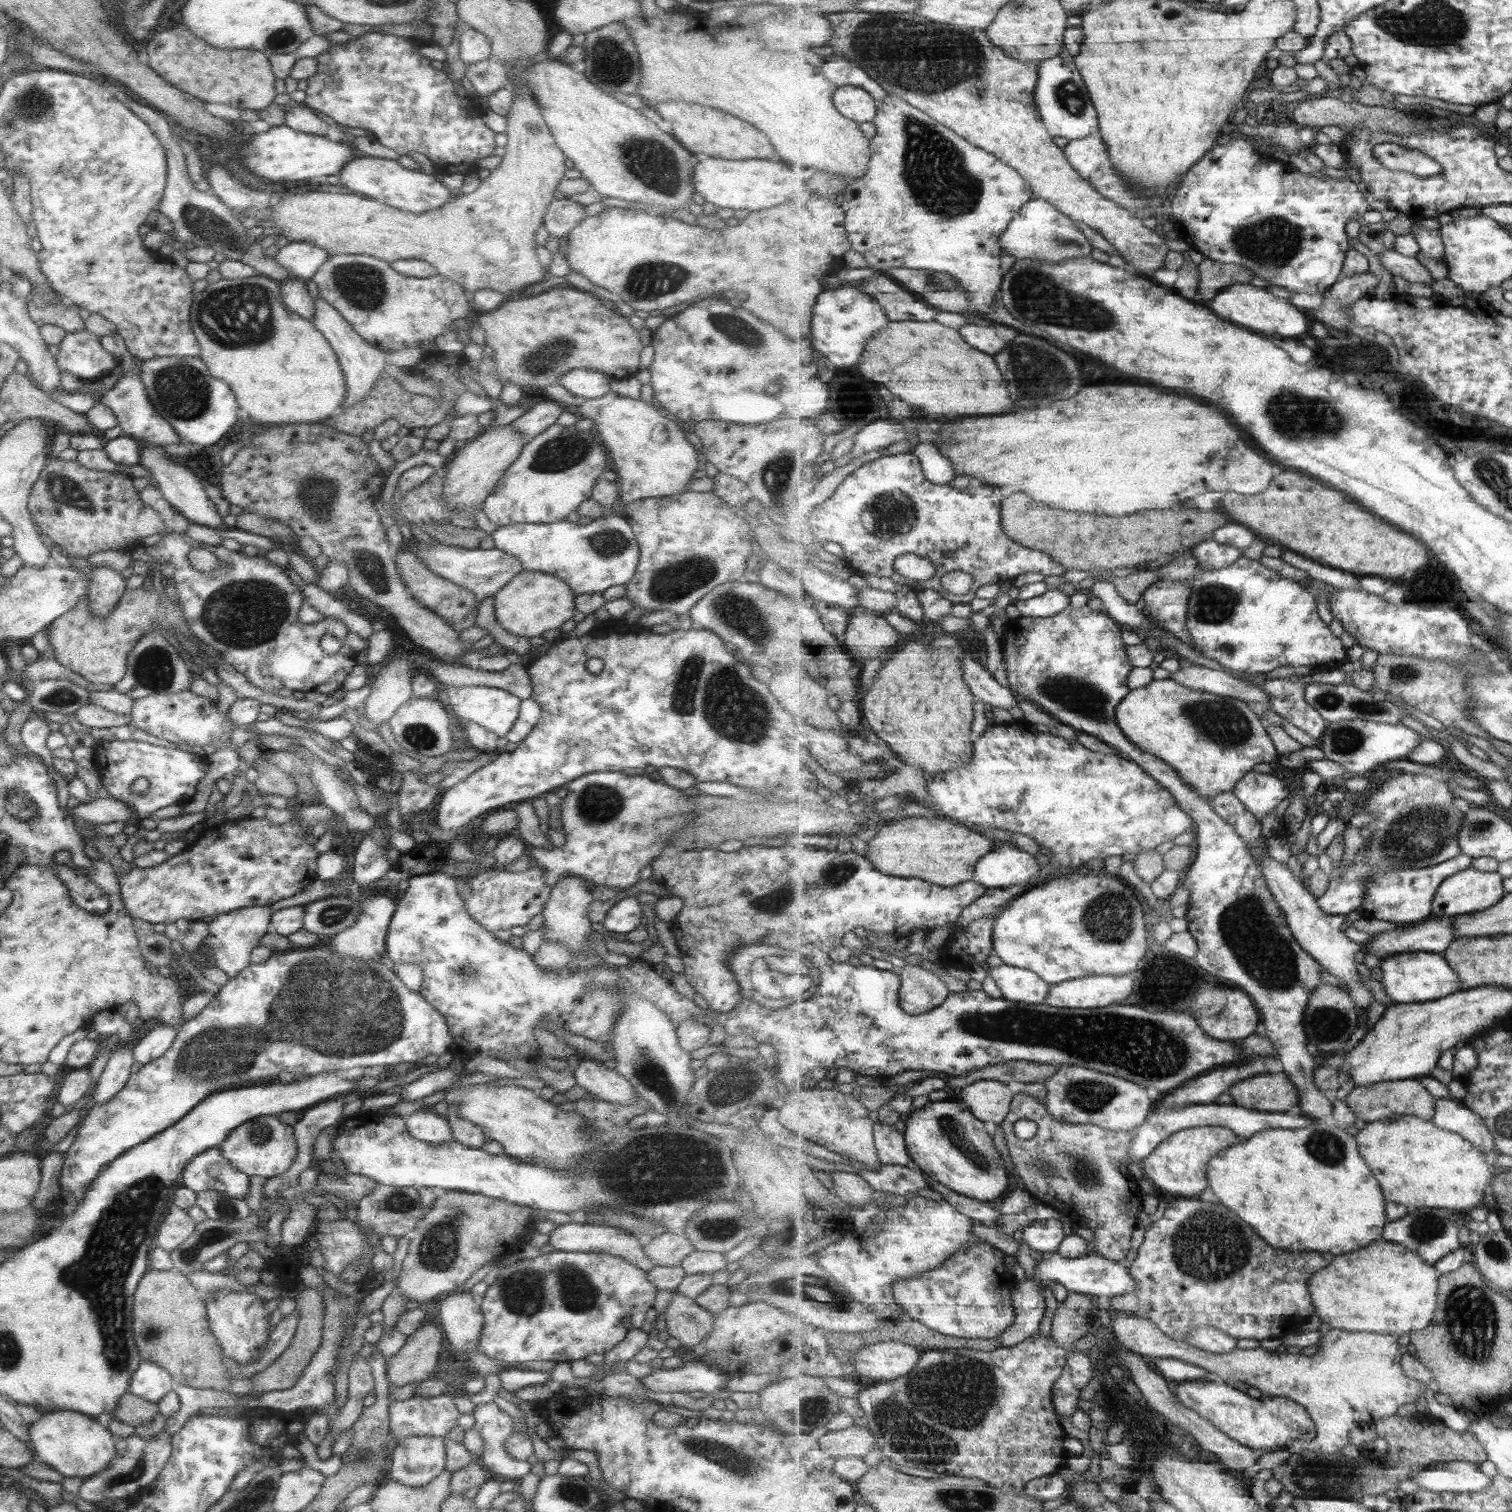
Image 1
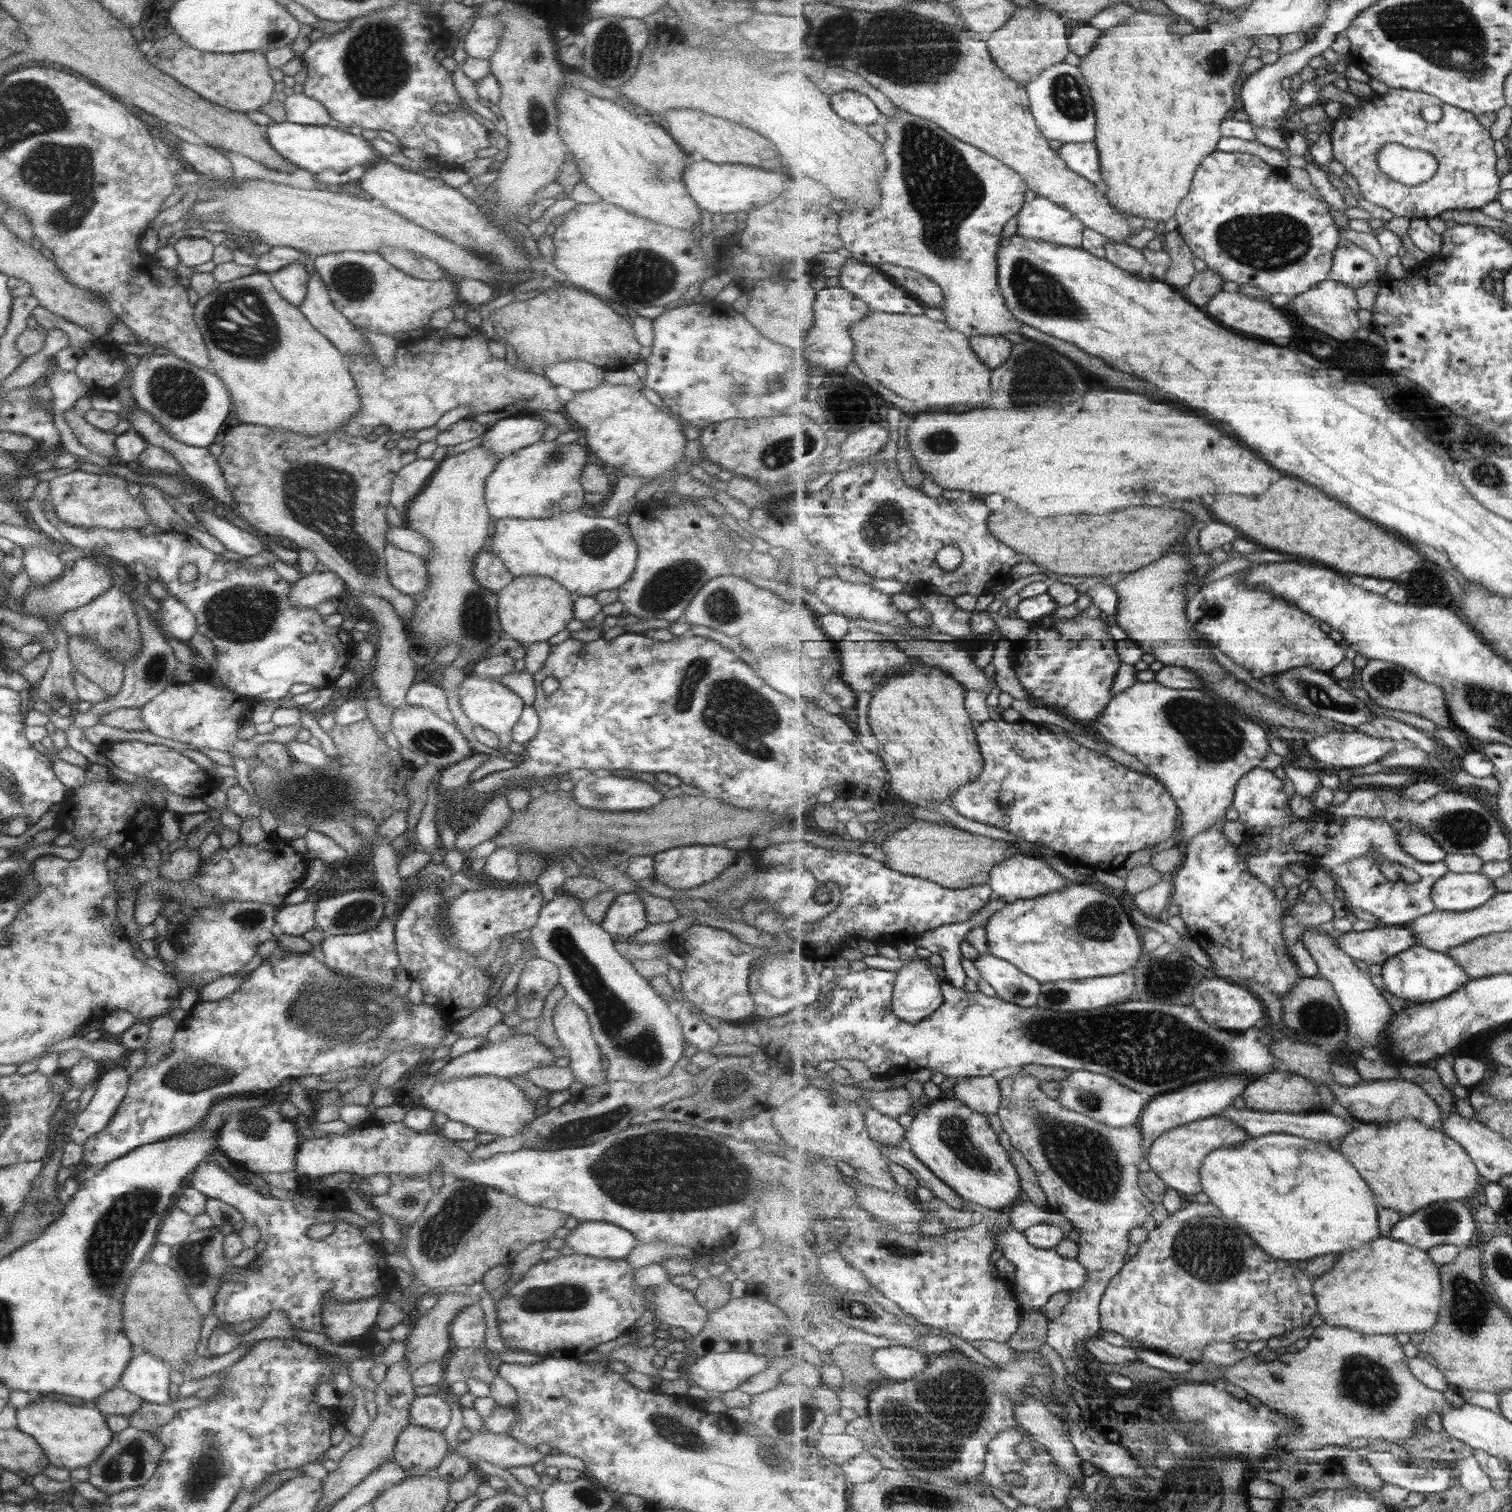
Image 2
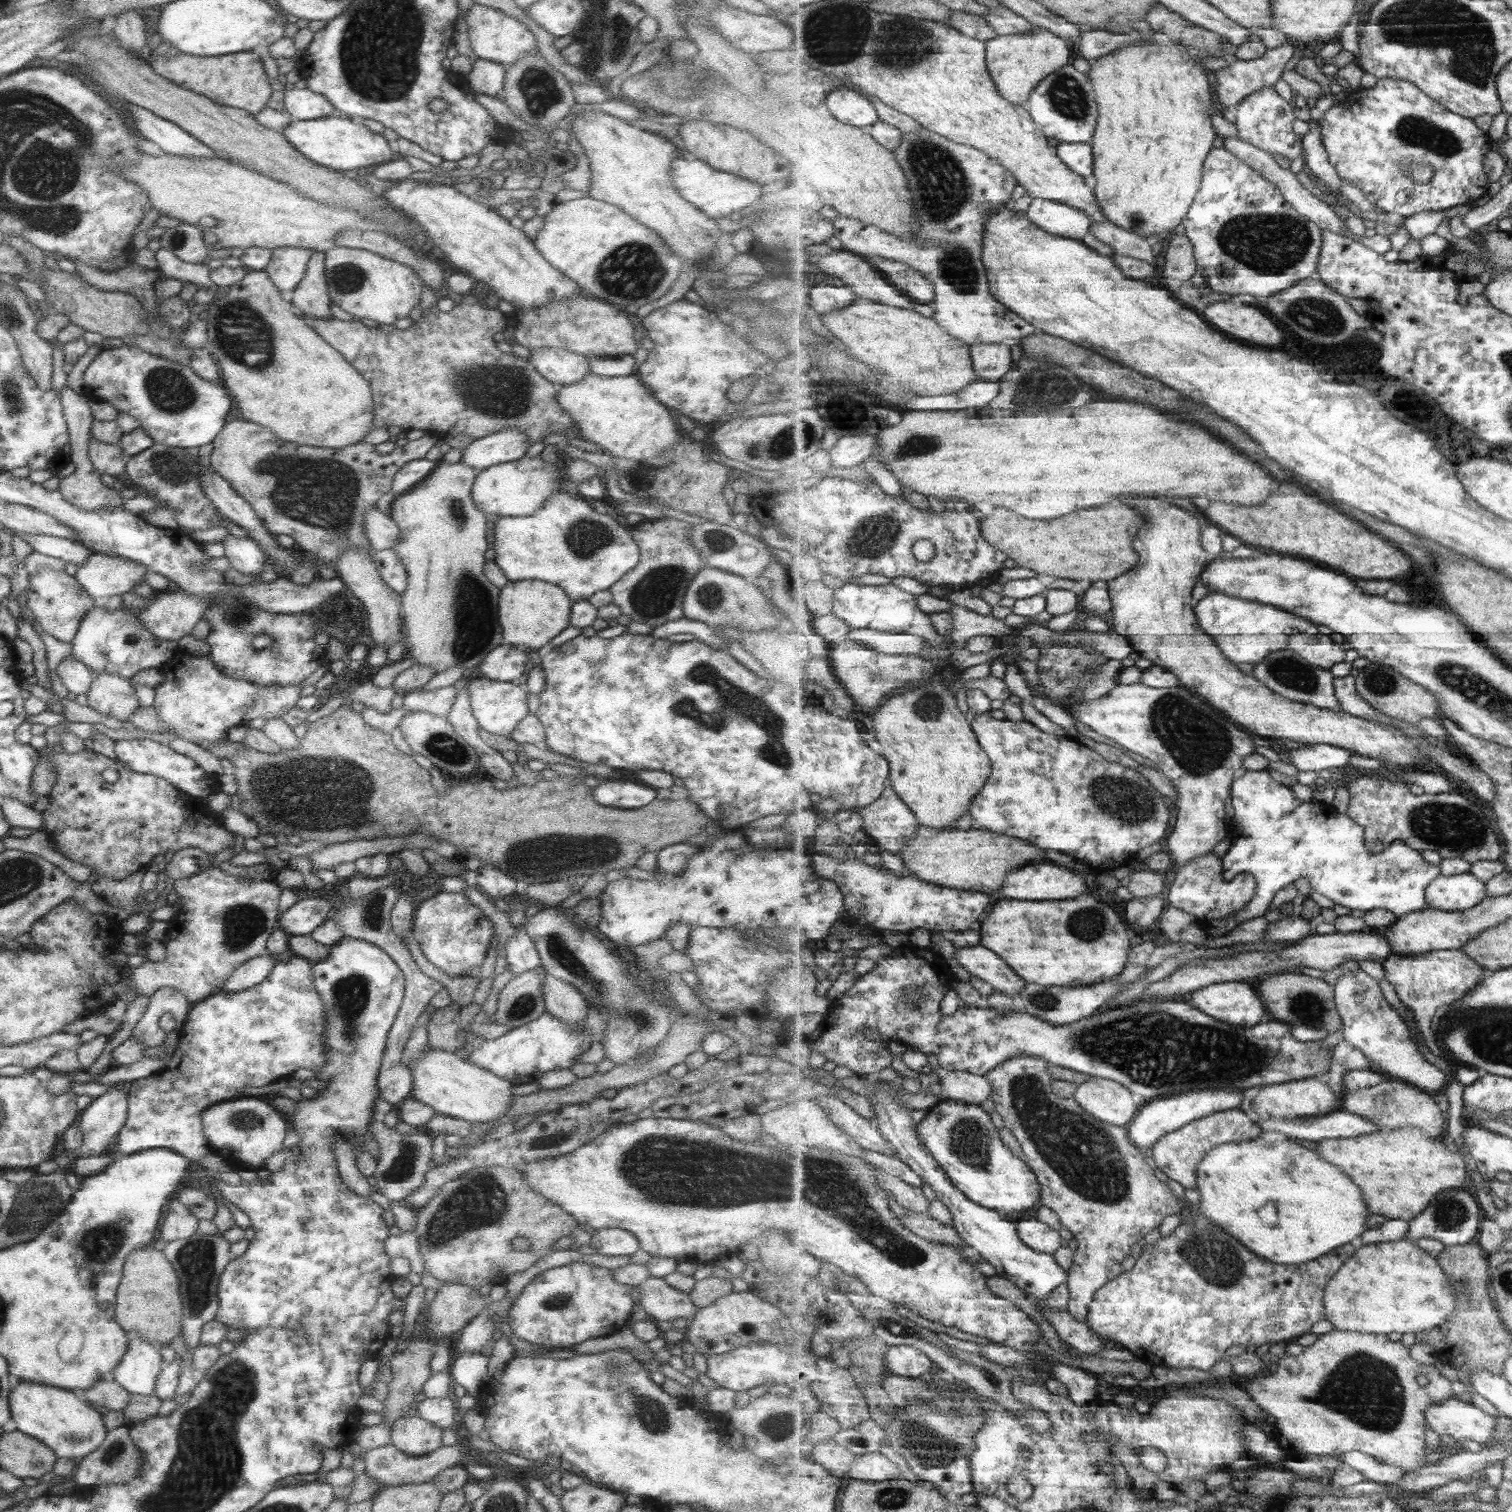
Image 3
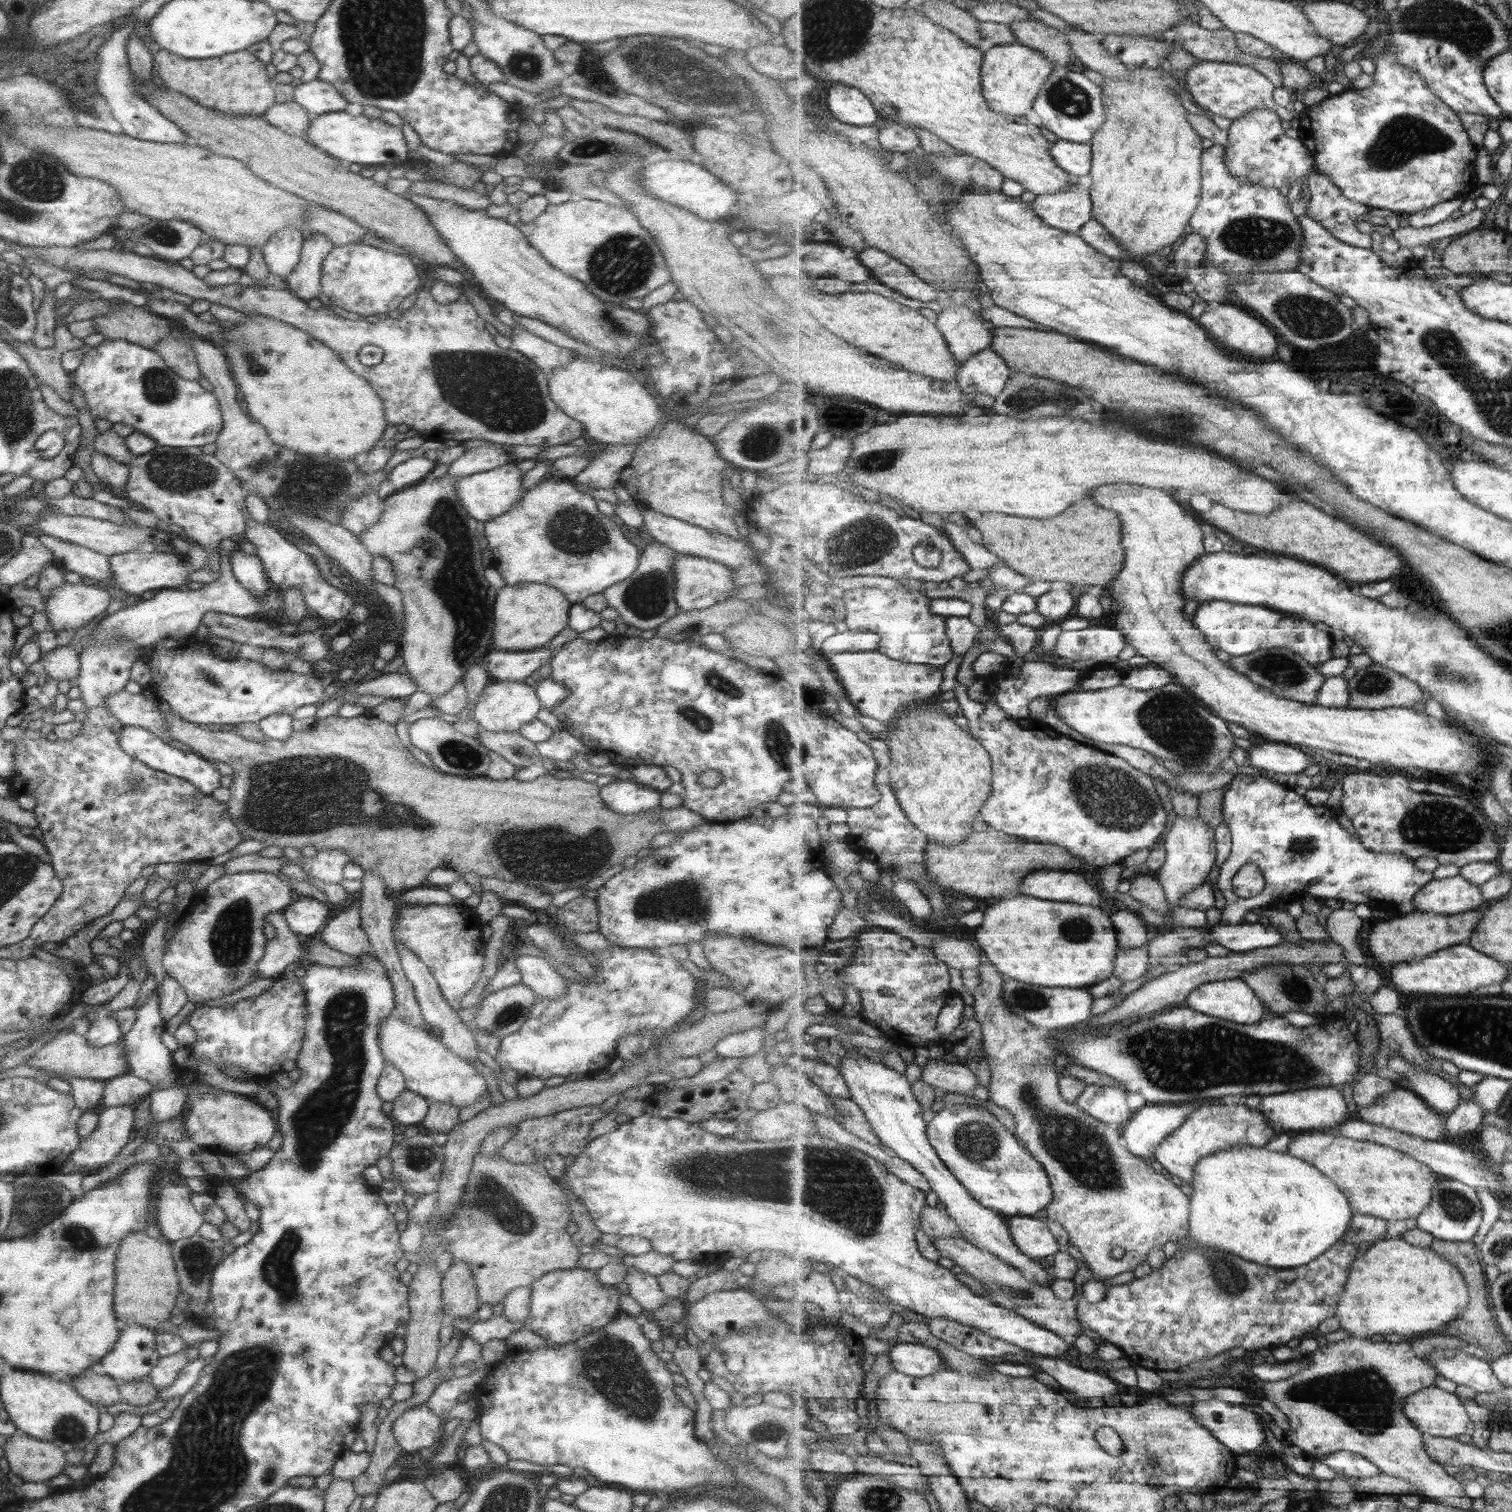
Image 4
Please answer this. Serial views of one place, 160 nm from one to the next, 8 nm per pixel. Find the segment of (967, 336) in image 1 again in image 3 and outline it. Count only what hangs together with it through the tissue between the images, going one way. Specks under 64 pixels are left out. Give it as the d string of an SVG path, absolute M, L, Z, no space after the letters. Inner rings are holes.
M981 343L970 347L979 381L998 382L1013 369L1011 348L1003 344Z

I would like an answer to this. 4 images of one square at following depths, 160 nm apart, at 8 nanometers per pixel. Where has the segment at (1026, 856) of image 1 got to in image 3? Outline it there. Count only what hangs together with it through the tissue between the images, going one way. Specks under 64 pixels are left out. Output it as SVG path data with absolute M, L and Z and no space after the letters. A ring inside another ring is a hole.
M1029 864L1027 868L1019 868L1007 875L1005 887L996 891L993 896L1001 901L1003 898L1019 898L1019 900L1067 900L1067 898L1079 898L1087 894L1083 876L1075 874L1069 868L1055 866L1055 864Z

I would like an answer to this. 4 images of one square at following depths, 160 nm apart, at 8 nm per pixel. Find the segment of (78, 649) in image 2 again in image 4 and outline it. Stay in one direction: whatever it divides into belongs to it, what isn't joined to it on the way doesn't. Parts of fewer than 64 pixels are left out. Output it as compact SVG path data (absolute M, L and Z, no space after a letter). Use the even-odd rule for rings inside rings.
M122 688L110 694L104 703L108 713L125 727L143 728L164 742L170 740L161 711L141 693L131 694Z

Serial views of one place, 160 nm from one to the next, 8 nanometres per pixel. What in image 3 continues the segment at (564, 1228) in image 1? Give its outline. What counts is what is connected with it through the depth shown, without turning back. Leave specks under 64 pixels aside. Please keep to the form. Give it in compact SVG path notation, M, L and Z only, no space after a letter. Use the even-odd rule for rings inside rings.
M600 1228L591 1233L591 1248L597 1251L597 1254L604 1254L607 1256L630 1256L638 1249L638 1240L635 1235L630 1232L625 1232L619 1228Z

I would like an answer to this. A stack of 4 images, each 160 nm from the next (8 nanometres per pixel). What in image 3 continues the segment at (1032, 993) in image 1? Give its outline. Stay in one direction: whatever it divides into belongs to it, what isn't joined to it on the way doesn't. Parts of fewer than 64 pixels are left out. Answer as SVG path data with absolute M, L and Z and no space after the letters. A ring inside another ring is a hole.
M983 945L957 948L954 962L961 965L971 975L986 980L995 989L1017 998L1017 1001L1018 994L1028 983L1023 978L1019 978L1019 974L1015 974L1015 970L1011 970L999 954Z

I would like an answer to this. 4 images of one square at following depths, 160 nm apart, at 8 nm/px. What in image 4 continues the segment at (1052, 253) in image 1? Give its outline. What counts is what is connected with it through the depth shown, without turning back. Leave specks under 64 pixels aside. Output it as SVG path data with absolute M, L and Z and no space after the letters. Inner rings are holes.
M1074 182L1068 191L1036 195L1032 205L1047 224L1078 235L1081 228L1093 219L1090 189Z

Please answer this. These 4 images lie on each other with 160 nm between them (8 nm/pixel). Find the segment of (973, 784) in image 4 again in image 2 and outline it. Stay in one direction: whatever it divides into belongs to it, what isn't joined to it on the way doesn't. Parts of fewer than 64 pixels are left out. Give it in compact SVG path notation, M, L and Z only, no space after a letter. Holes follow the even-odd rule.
M912 659L906 670L886 680L871 696L867 720L878 740L877 755L887 764L891 774L890 792L908 802L909 807L929 808L940 802L950 803L959 788L983 774L986 762L976 736L976 722L966 709L966 692L963 684L950 673Z

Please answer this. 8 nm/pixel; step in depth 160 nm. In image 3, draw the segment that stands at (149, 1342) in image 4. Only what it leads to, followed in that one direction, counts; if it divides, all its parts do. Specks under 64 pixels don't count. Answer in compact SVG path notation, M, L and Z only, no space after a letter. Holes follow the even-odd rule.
M129 1338L125 1354L111 1370L111 1380L128 1393L154 1395L155 1378L163 1367L158 1347L141 1340Z

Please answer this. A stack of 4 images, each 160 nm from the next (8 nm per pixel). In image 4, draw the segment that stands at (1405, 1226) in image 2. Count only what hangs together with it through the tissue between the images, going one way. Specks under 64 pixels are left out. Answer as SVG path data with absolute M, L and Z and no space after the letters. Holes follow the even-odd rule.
M1443 1179L1441 1186L1434 1191L1427 1212L1419 1216L1418 1227L1430 1232L1437 1239L1469 1242L1478 1234L1484 1213L1483 1203L1477 1190L1458 1180Z

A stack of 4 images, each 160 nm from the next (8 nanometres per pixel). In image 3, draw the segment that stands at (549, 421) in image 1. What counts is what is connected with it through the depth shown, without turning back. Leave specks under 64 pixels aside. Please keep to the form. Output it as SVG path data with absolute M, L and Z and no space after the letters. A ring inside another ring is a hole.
M511 427L472 440L471 444L462 450L460 461L478 473L494 464L503 464L521 458L528 446L524 434Z

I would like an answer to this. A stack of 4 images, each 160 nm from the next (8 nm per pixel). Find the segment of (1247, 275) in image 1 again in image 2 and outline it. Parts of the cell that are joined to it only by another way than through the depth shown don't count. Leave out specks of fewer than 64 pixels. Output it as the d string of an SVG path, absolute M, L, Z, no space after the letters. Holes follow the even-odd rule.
M1207 267L1194 276L1182 293L1195 306L1205 310L1209 301L1223 290L1223 282L1225 281L1227 280L1224 279L1224 276Z

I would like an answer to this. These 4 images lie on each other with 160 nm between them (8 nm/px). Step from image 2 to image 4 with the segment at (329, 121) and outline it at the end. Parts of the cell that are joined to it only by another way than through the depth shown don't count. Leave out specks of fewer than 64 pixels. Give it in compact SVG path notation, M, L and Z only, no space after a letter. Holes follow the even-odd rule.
M317 78L294 86L292 100L316 115L343 111L348 104L331 84Z

